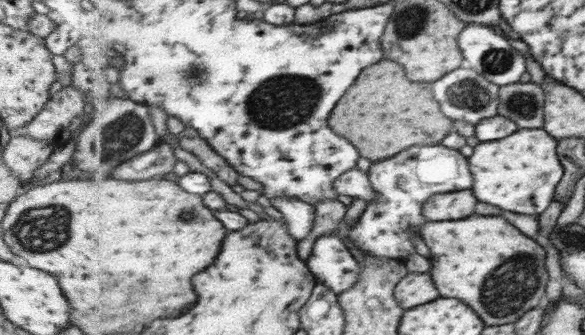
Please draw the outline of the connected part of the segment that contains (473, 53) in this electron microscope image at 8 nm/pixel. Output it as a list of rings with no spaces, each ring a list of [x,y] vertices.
[[[468,24],[466,32],[461,32],[462,54],[465,56],[465,64],[476,72],[482,73],[482,76],[488,77],[494,84],[502,87],[520,83],[520,78],[524,72],[528,72],[528,64],[521,52],[513,48],[512,41],[503,33],[497,32],[494,27],[478,24]]]

